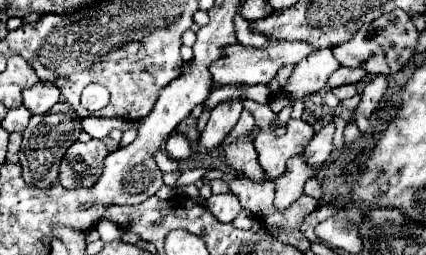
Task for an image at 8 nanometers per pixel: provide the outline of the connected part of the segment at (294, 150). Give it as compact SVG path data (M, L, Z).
M290 118L284 124L286 128L284 136L278 136L276 128L278 128L278 120L270 124L266 130L260 130L258 138L254 140L258 160L270 180L282 176L282 170L286 168L286 160L290 156L298 156L304 150L306 142L310 142L310 138L314 136L314 128L304 120Z

